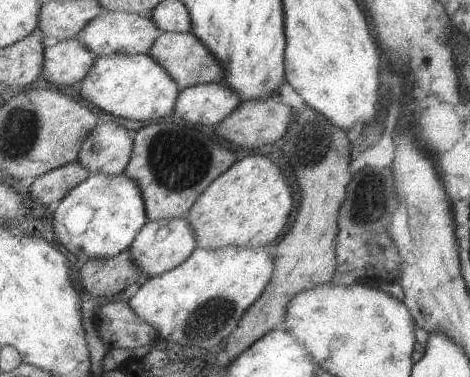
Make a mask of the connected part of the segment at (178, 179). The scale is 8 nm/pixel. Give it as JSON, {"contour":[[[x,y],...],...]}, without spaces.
{"contour":[[[152,123],[152,125],[143,126],[140,129],[140,133],[134,141],[132,161],[128,164],[125,174],[126,177],[134,179],[140,185],[146,200],[147,216],[149,221],[153,222],[164,218],[186,217],[206,189],[236,163],[234,151],[216,143],[216,139],[206,136],[206,133],[200,131],[196,125]]]}

